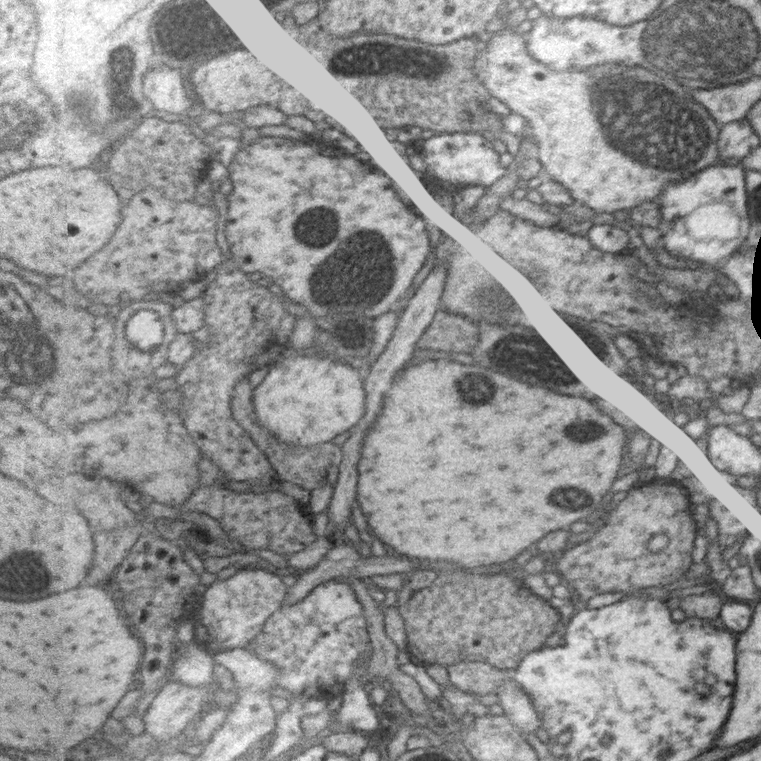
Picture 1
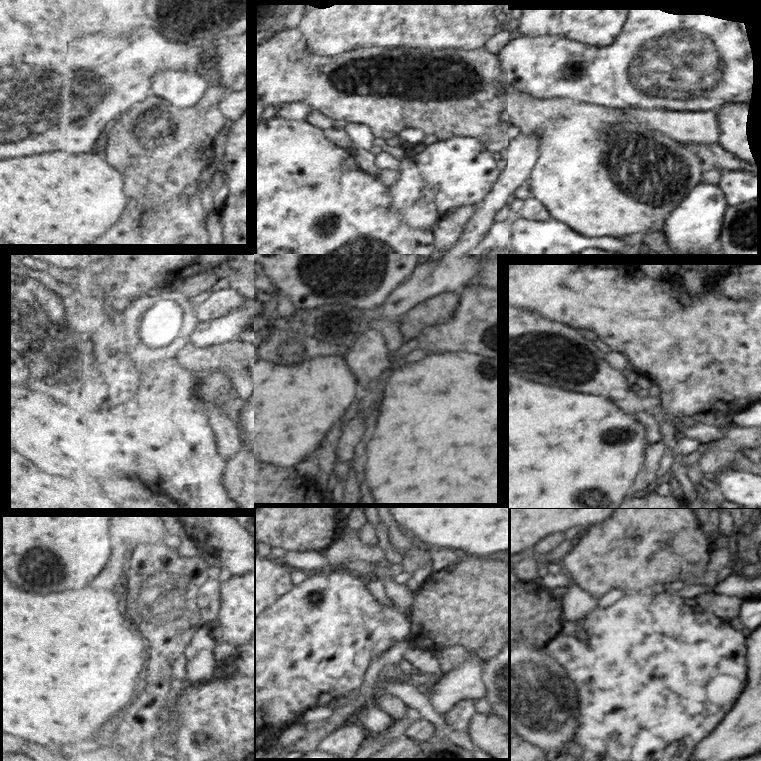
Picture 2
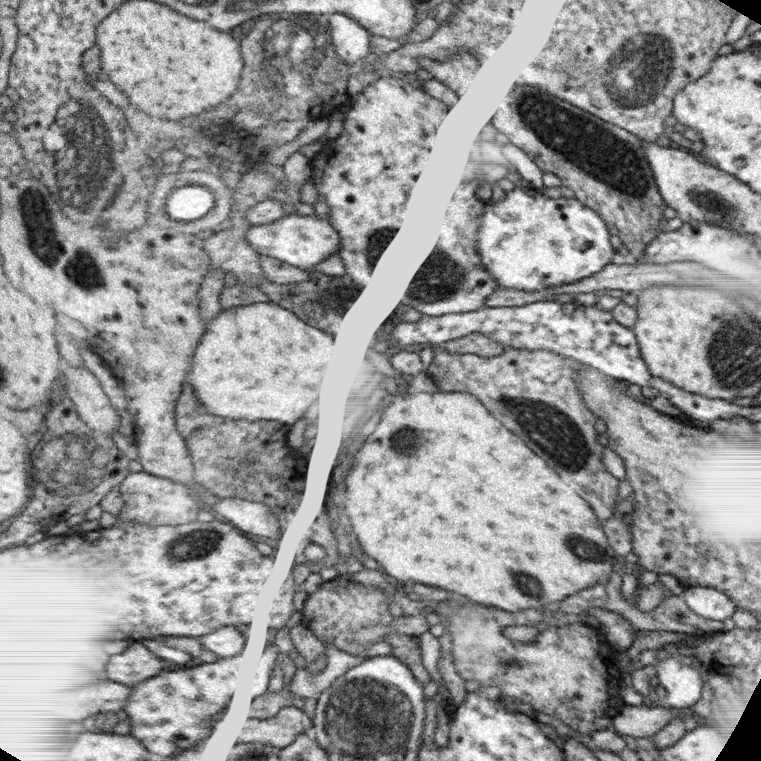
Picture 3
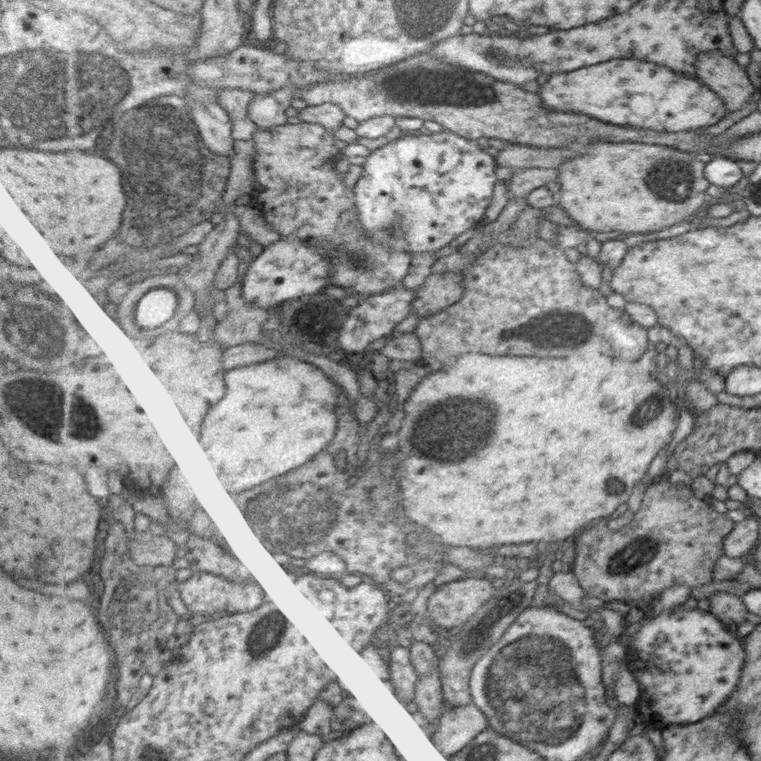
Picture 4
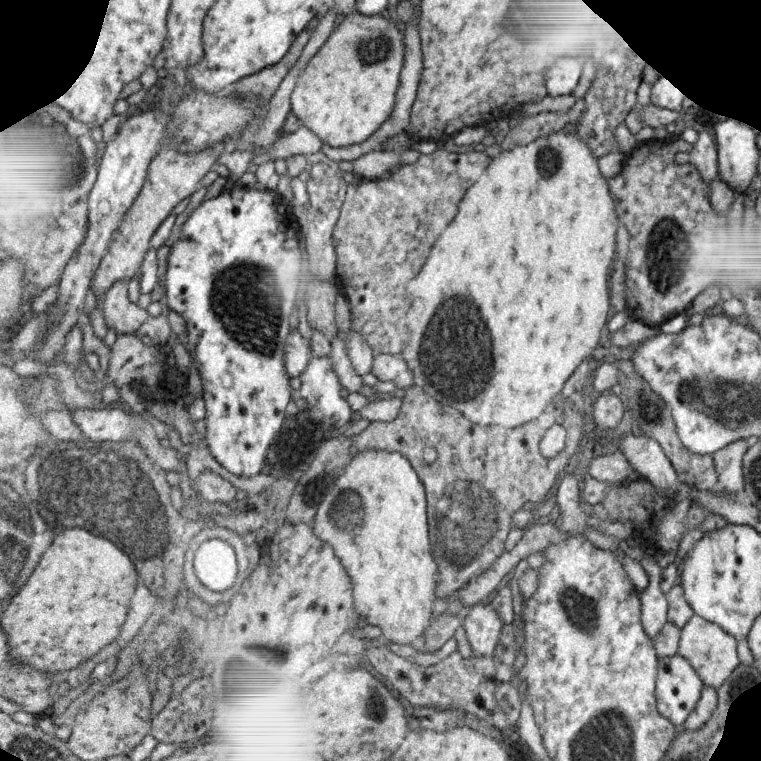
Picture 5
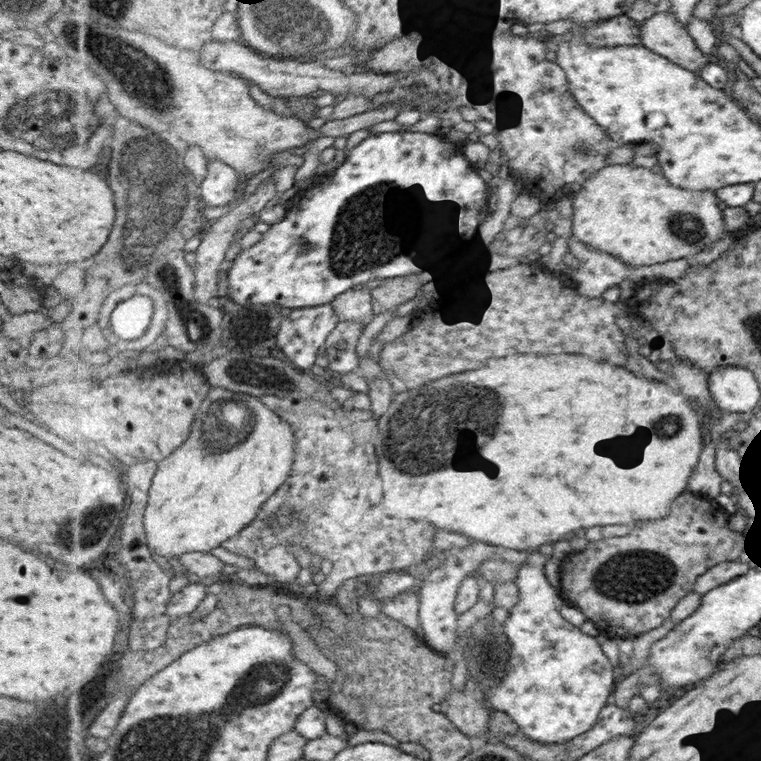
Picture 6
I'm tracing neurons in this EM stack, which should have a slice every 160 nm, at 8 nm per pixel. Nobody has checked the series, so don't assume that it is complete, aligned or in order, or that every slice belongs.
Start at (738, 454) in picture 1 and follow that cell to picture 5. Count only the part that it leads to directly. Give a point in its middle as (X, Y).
(670, 91)

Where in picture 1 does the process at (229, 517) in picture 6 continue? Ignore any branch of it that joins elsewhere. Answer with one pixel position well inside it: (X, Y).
(302, 401)

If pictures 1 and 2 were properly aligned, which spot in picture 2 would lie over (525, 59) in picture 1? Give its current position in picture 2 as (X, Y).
(515, 75)

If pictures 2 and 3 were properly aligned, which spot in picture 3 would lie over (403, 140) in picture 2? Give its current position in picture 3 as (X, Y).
(542, 186)

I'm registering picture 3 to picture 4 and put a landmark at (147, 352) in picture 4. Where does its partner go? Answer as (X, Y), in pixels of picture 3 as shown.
(154, 240)

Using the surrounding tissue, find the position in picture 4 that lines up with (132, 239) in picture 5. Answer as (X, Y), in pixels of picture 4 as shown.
(391, 101)

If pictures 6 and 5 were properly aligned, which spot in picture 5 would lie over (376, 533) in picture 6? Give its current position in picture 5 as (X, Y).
(517, 451)

